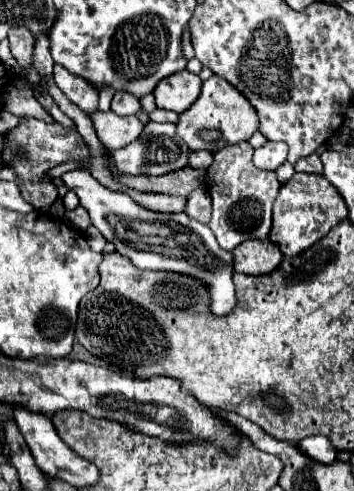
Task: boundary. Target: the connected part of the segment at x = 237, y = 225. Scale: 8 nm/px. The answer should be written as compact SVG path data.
M246 141L216 151L214 163L210 165L206 177L206 189L214 205L210 229L214 231L220 247L228 251L248 239L266 239L272 227L272 205L280 183L274 173L256 169L252 165L252 151L254 149Z

